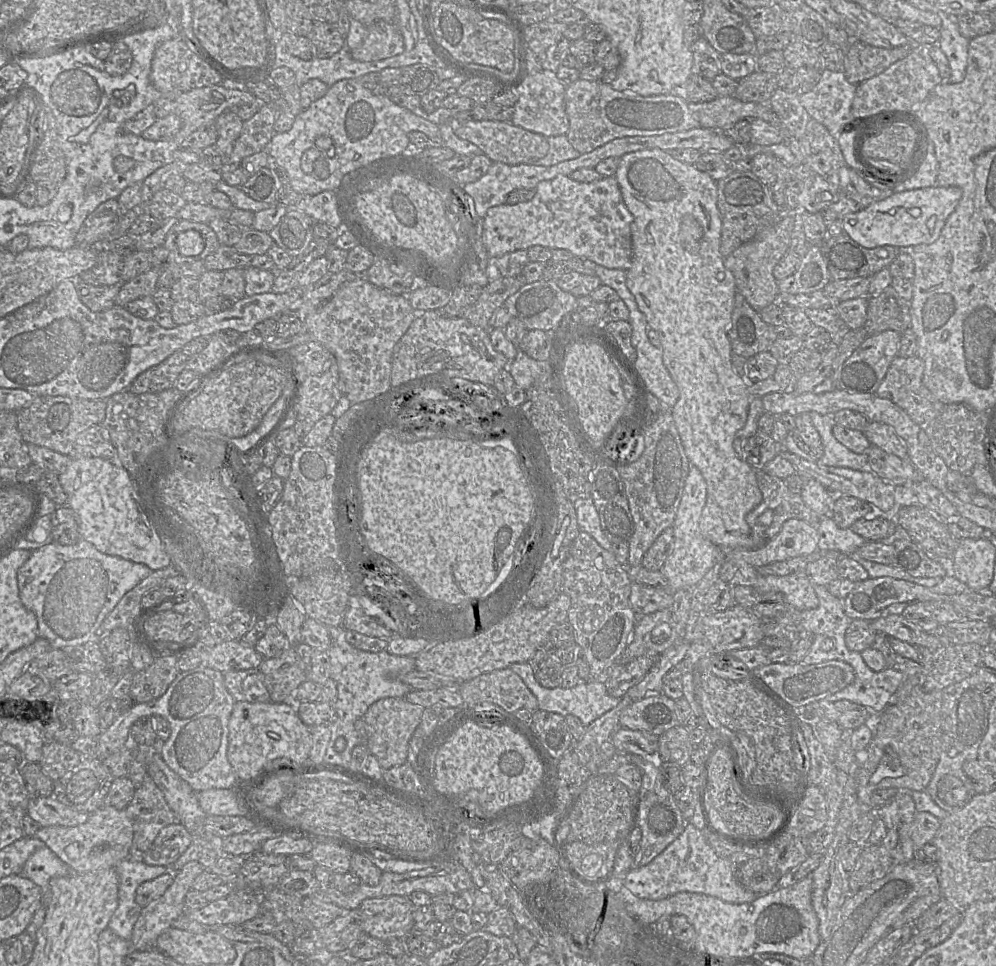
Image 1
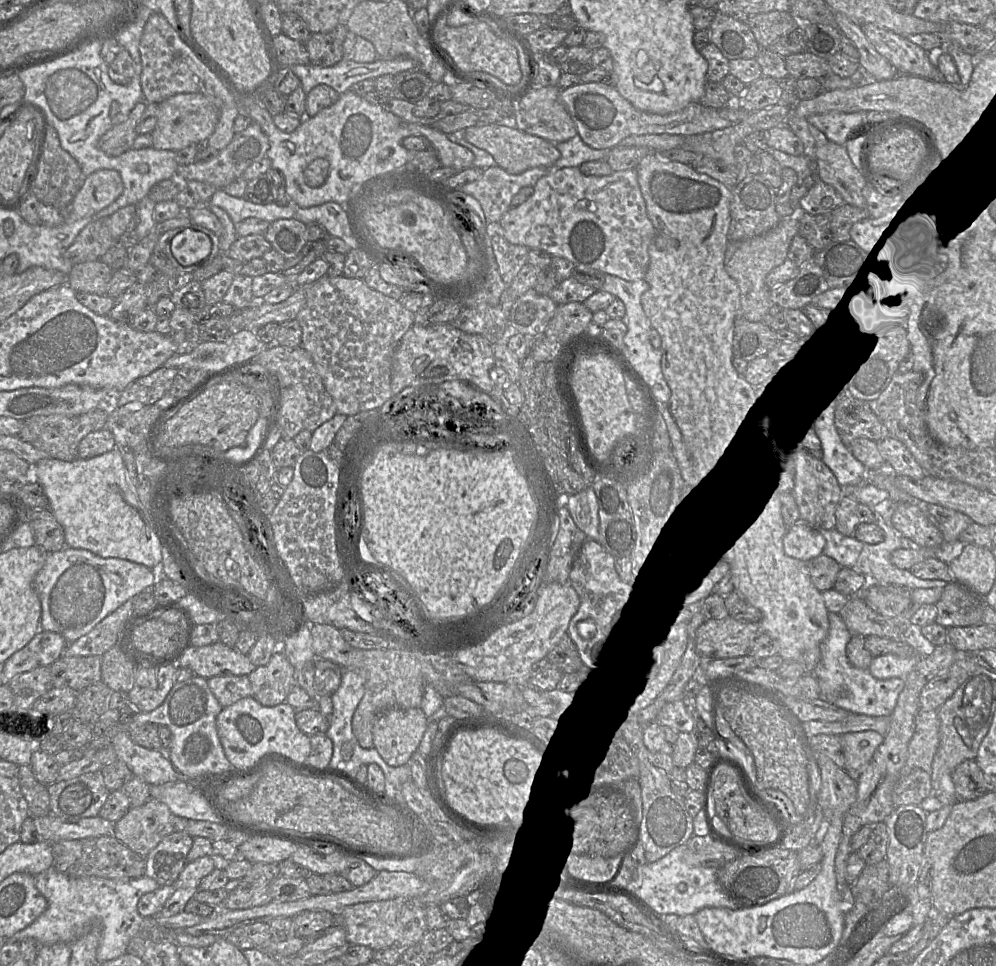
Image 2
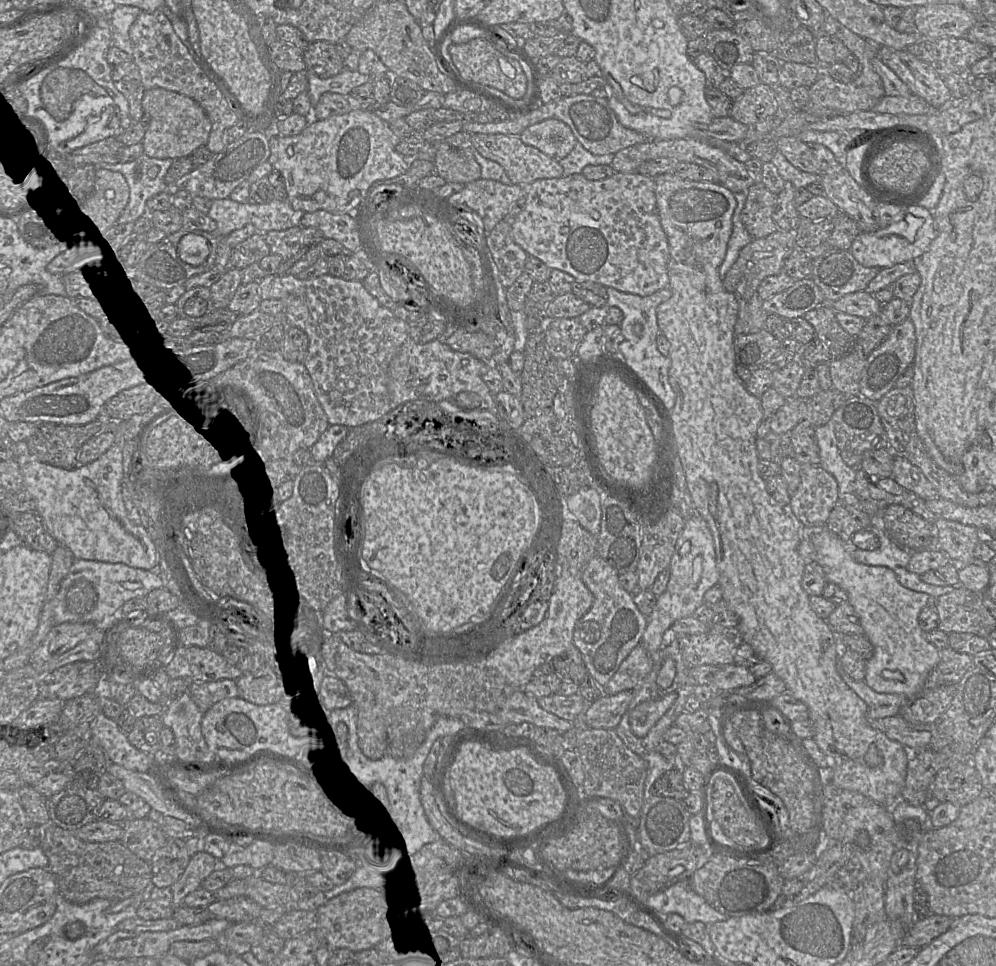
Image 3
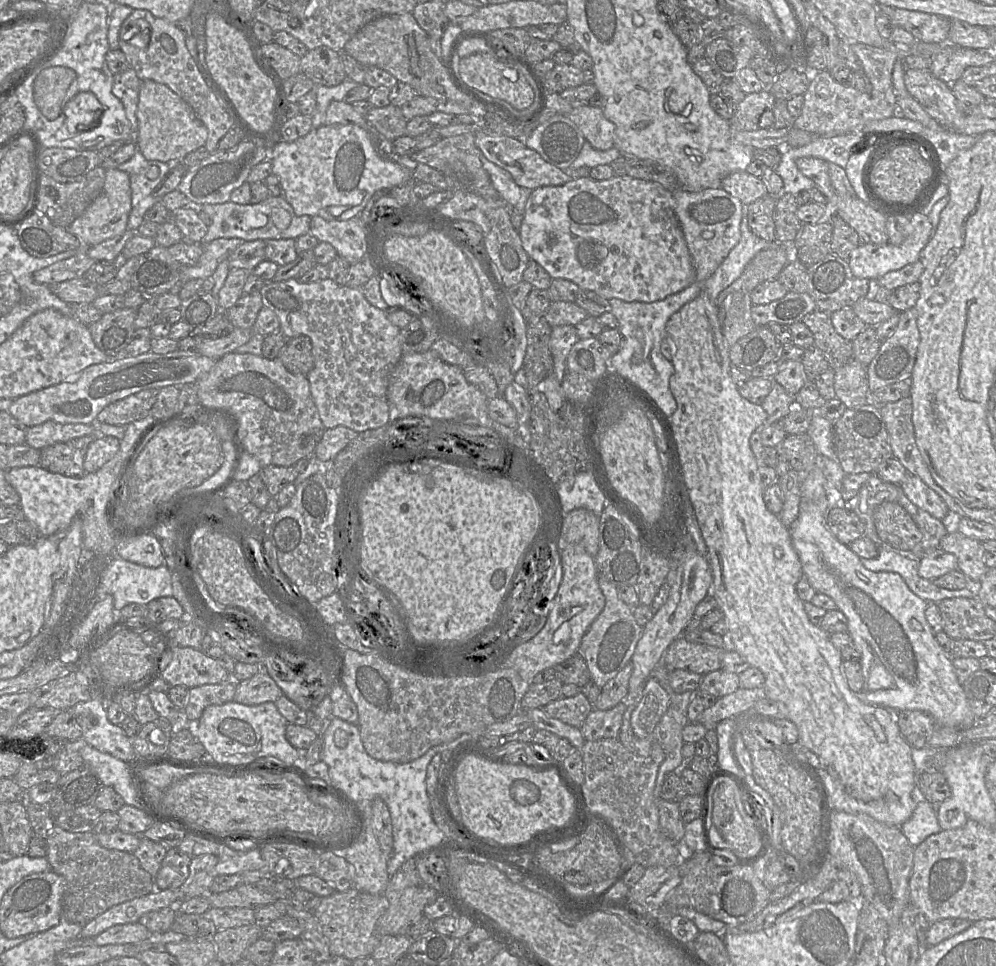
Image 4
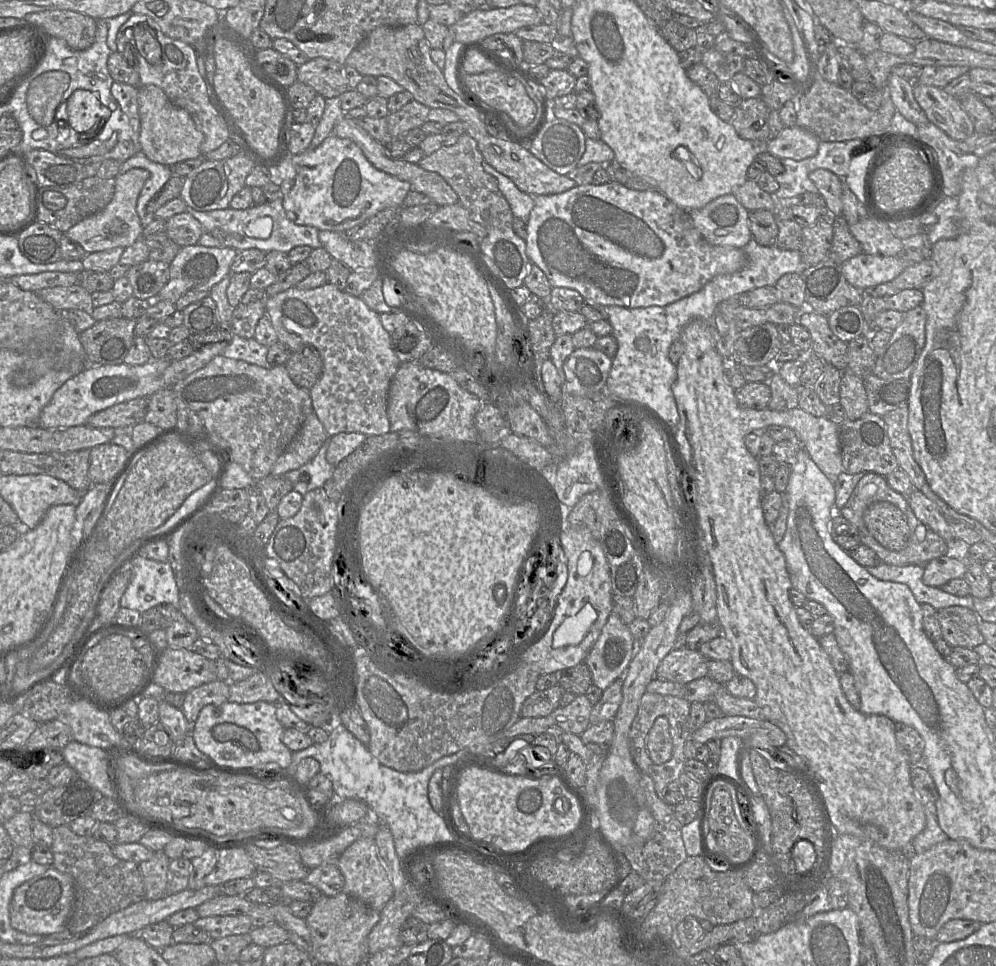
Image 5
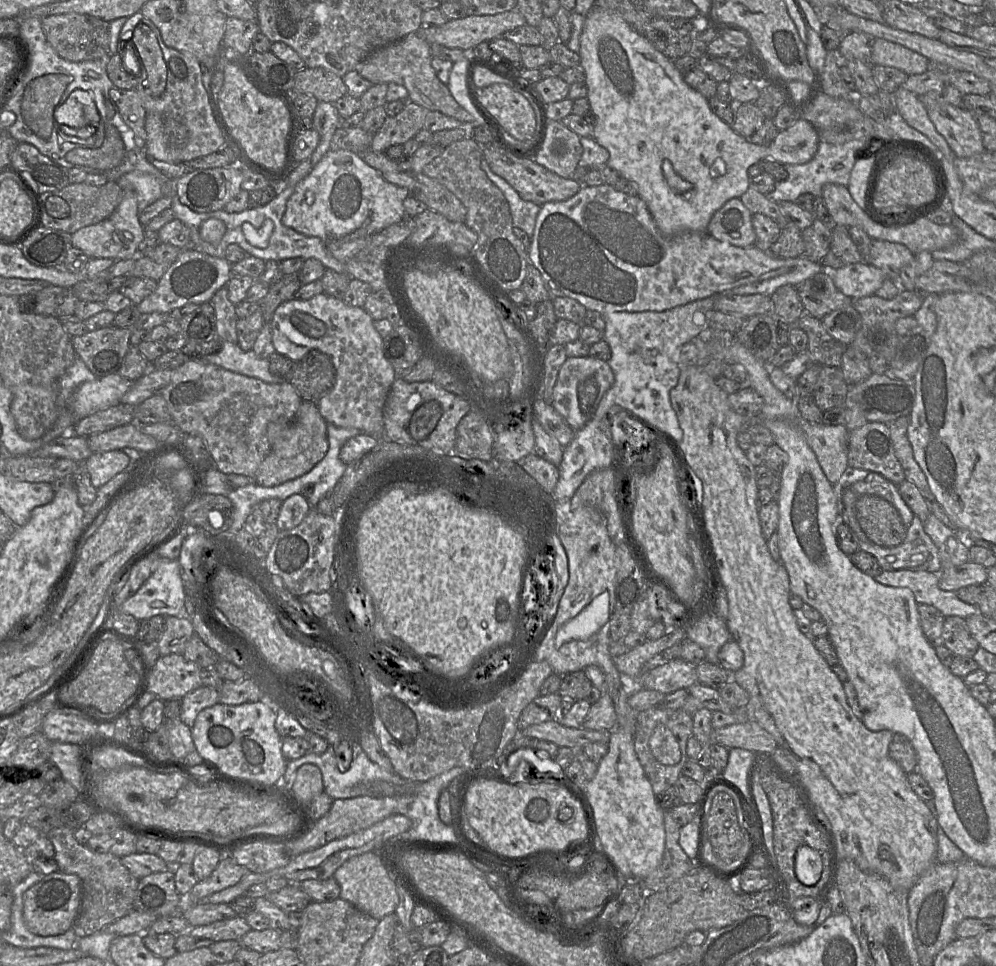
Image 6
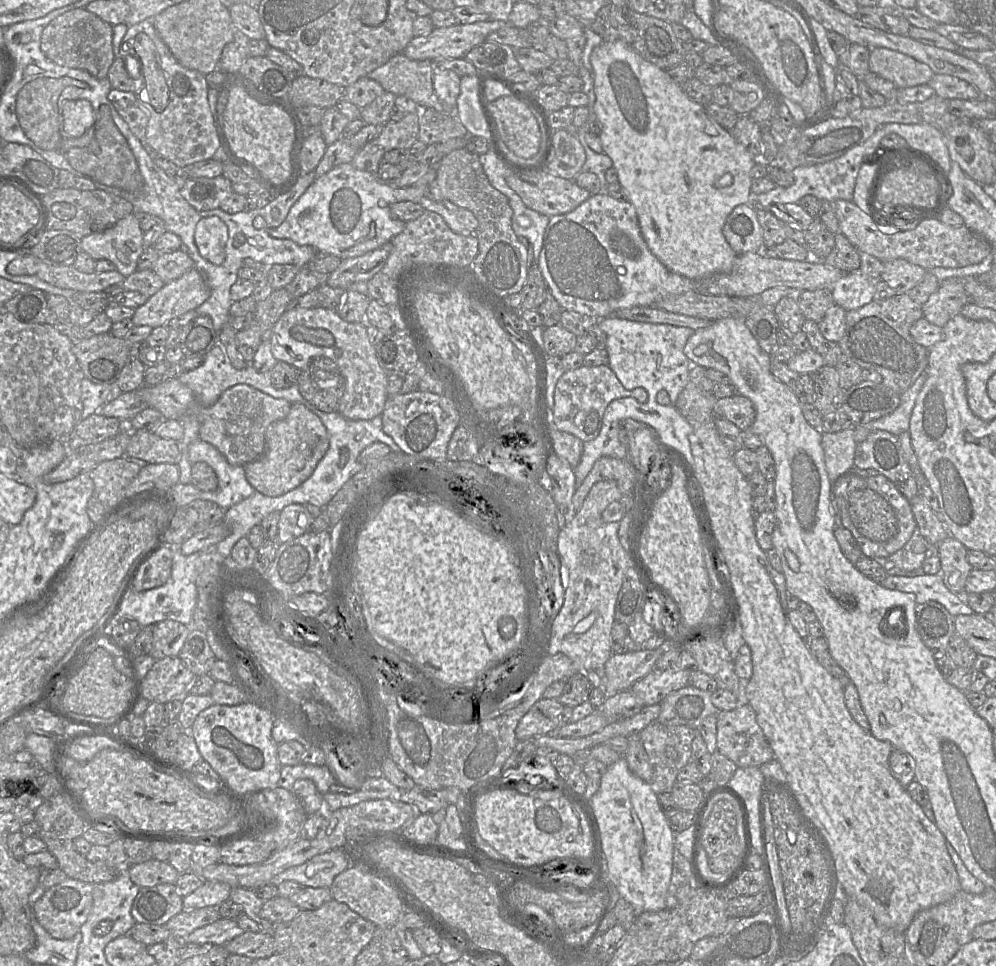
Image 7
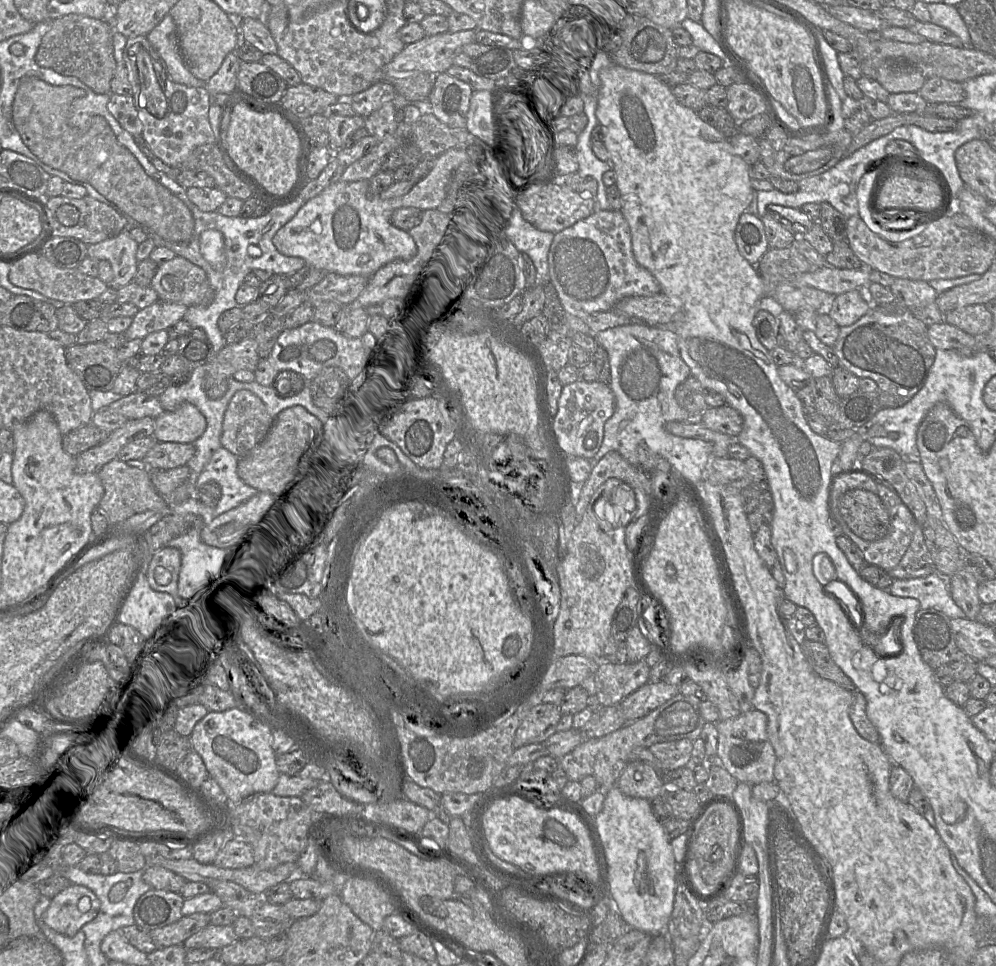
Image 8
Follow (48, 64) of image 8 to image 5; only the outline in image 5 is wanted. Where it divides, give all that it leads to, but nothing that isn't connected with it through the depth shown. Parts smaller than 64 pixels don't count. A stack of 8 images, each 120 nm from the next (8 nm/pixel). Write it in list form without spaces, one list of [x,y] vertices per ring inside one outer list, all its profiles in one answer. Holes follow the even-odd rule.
[[[45,10],[27,14],[24,19],[35,23],[50,37],[66,42],[73,50],[88,49],[95,40],[97,20],[71,10]]]

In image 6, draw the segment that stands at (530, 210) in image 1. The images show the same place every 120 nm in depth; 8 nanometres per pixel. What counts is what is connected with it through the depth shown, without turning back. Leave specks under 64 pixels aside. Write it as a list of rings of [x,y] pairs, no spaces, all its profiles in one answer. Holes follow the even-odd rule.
[[[605,183],[582,186],[568,200],[543,204],[536,218],[528,255],[529,263],[540,272],[550,299],[569,297],[587,310],[602,315],[611,312],[665,311],[790,271],[785,258],[756,246],[738,247],[719,241],[708,232],[686,231],[668,237],[658,229],[640,196],[627,195]]]

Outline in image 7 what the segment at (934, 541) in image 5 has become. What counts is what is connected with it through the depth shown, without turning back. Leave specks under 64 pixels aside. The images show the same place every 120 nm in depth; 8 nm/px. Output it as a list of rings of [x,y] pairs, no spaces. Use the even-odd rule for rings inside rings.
[[[918,527],[900,550],[889,557],[876,557],[874,560],[889,576],[934,575],[941,572],[937,546],[924,538]]]

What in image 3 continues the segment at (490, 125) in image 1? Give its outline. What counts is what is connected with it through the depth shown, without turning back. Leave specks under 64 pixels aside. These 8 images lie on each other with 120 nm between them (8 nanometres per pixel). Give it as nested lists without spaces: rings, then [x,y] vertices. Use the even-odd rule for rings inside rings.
[[[471,134],[473,147],[483,157],[500,164],[512,184],[529,186],[539,179],[560,178],[563,168],[558,160],[542,153],[537,148],[525,144],[519,136],[504,134]]]

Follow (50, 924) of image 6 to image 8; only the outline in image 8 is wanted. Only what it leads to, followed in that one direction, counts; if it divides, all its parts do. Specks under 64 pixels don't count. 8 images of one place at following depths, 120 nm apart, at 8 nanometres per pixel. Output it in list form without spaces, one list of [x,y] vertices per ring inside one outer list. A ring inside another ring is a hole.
[[[71,884],[51,899],[43,920],[57,933],[74,937],[97,916],[99,909],[100,900],[92,890]]]

